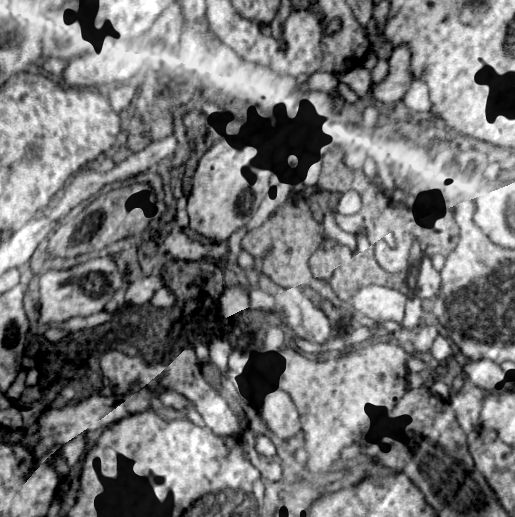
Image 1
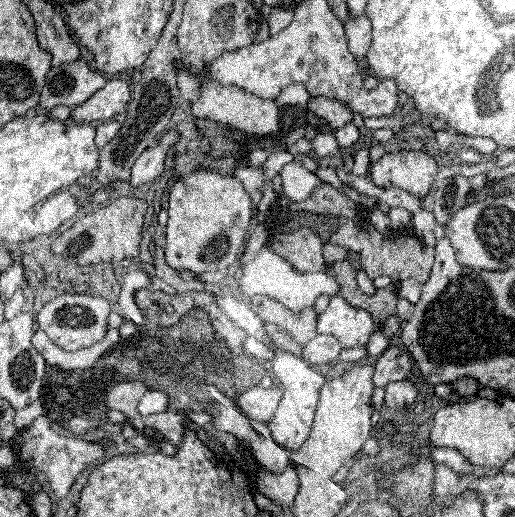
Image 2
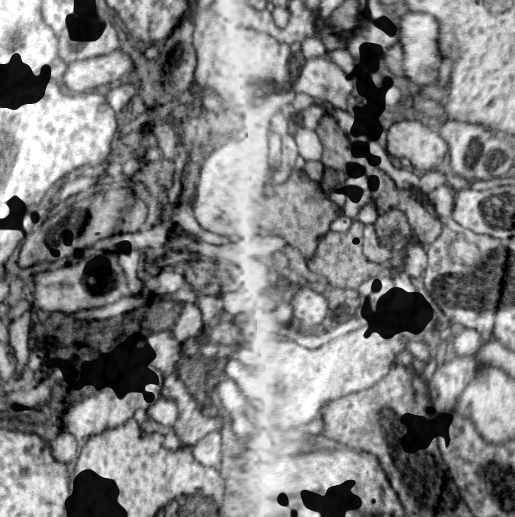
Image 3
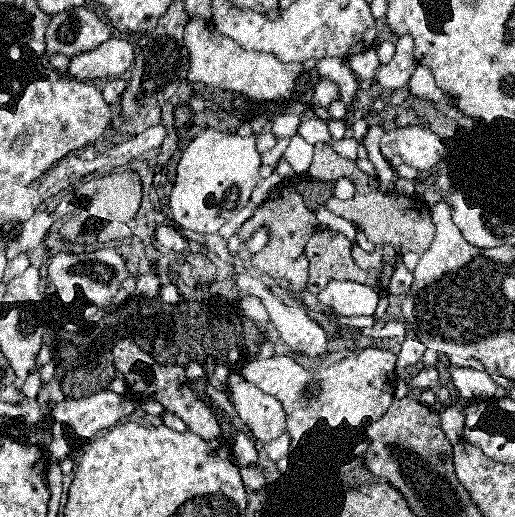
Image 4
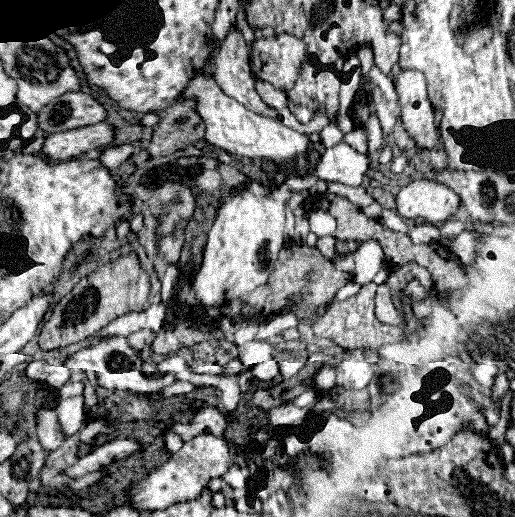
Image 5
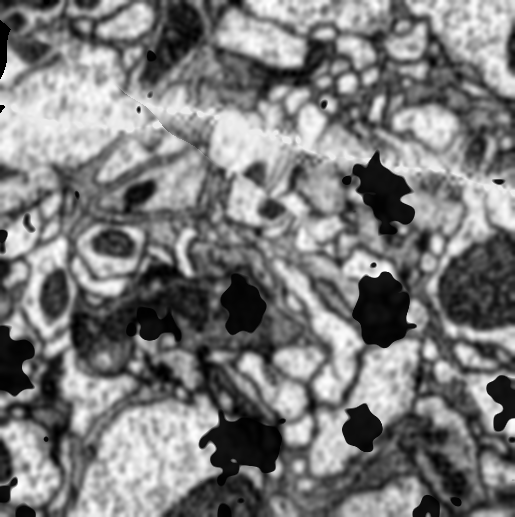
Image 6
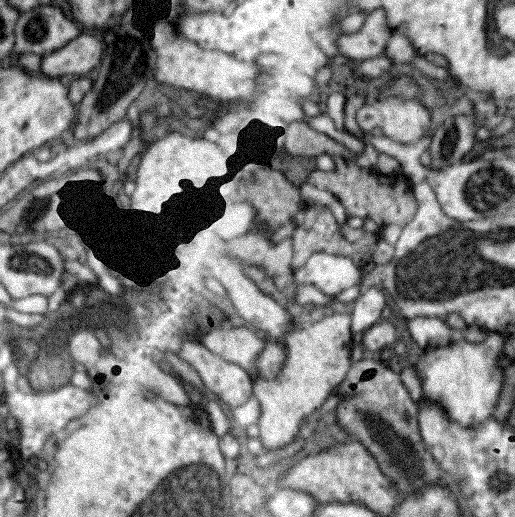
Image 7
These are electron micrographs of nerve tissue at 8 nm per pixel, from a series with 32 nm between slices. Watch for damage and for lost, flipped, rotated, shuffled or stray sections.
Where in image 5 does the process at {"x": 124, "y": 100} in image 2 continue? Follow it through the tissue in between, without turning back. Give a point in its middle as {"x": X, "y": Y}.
{"x": 64, "y": 146}

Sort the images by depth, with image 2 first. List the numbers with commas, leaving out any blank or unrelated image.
2, 6, 7, 4, 1, 3, 5

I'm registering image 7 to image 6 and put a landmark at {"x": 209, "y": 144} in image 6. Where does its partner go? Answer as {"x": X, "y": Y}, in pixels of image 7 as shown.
{"x": 138, "y": 179}

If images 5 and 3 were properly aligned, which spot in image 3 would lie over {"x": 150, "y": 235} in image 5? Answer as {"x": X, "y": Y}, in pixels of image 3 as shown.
{"x": 143, "y": 177}

